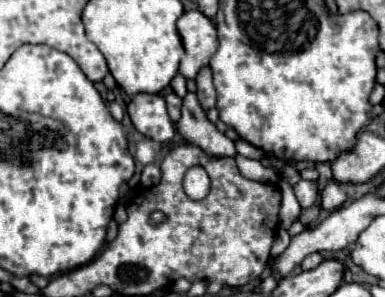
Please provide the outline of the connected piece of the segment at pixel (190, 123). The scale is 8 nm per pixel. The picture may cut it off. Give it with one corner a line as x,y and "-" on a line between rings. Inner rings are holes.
192,92
184,98
182,118
176,128
184,140
202,148
208,156
236,156
234,142
216,130
216,126
206,118
206,112
200,108

